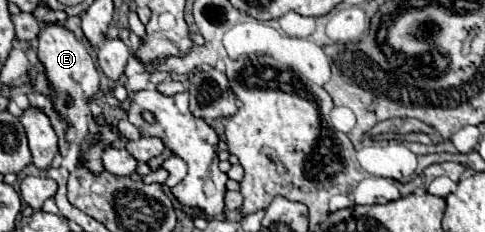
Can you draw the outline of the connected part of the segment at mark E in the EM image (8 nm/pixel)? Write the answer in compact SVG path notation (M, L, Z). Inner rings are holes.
M43 24L39 32L39 60L43 62L47 78L53 86L51 98L55 100L55 110L67 122L67 142L79 144L79 154L85 160L85 168L91 172L103 172L101 154L109 144L113 144L115 132L109 126L99 126L89 114L89 98L99 90L99 74L87 46L79 42L71 30L57 24ZM95 132L101 132L101 142L91 146Z

